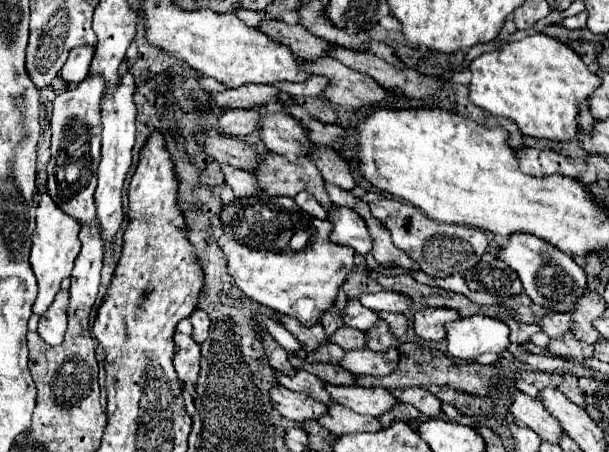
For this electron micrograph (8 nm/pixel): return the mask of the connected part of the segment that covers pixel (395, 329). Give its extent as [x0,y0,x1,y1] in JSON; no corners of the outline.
[377,312,407,338]

